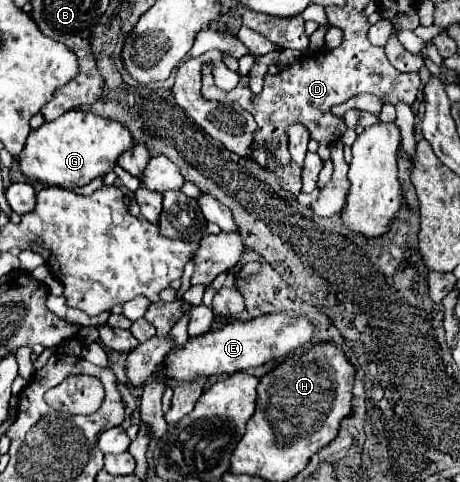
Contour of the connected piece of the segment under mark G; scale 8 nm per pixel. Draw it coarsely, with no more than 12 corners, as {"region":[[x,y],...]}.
{"region":[[69,110],[29,134],[19,168],[71,190],[111,172],[135,140]]}

